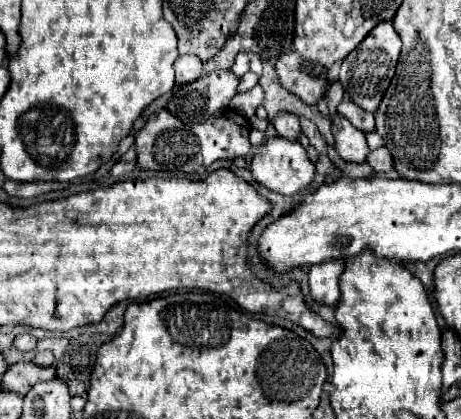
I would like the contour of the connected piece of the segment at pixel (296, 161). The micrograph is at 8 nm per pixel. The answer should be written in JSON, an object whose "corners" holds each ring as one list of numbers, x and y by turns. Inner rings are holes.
{"corners":[[271,137,265,143,261,143,257,147,253,159,251,159,249,169,251,169,253,179,259,185,267,187,269,191,281,193,281,195,293,195,293,193,303,191,315,177,315,165,309,161,301,143,287,141,287,139,281,139,281,137]]}

